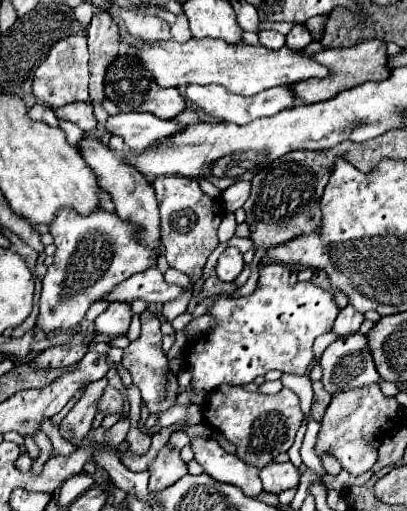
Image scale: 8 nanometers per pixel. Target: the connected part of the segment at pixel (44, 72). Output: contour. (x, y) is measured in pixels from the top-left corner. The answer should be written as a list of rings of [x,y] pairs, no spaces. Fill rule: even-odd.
[[[73,33],[61,41],[57,41],[43,65],[35,71],[33,79],[33,93],[35,97],[47,105],[47,107],[63,107],[67,103],[75,101],[89,101],[87,83],[89,83],[89,49],[87,49],[87,35],[85,33]]]

